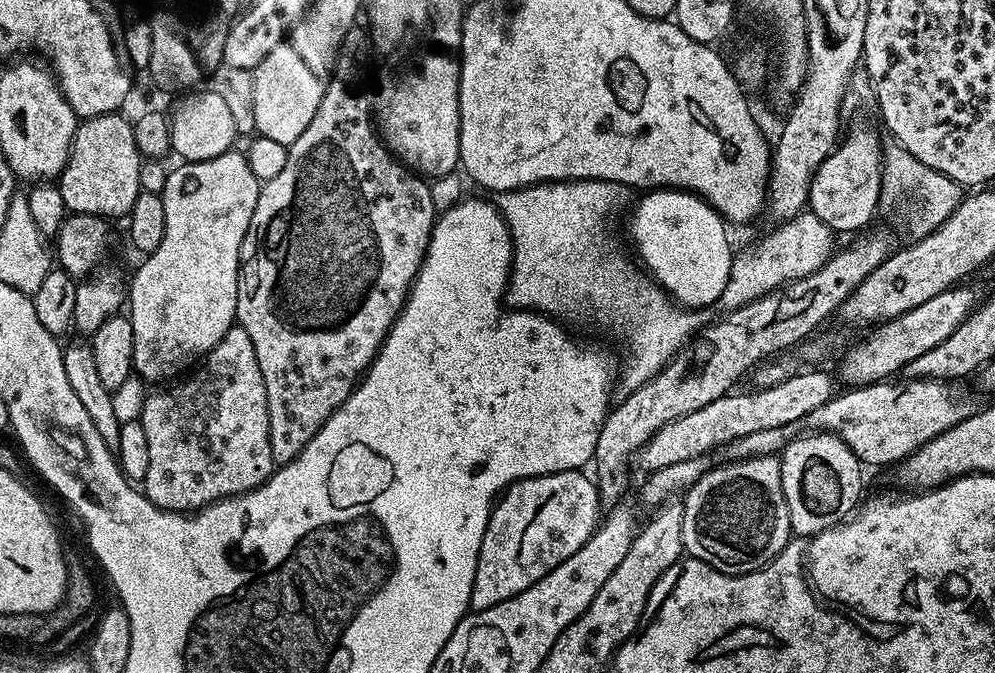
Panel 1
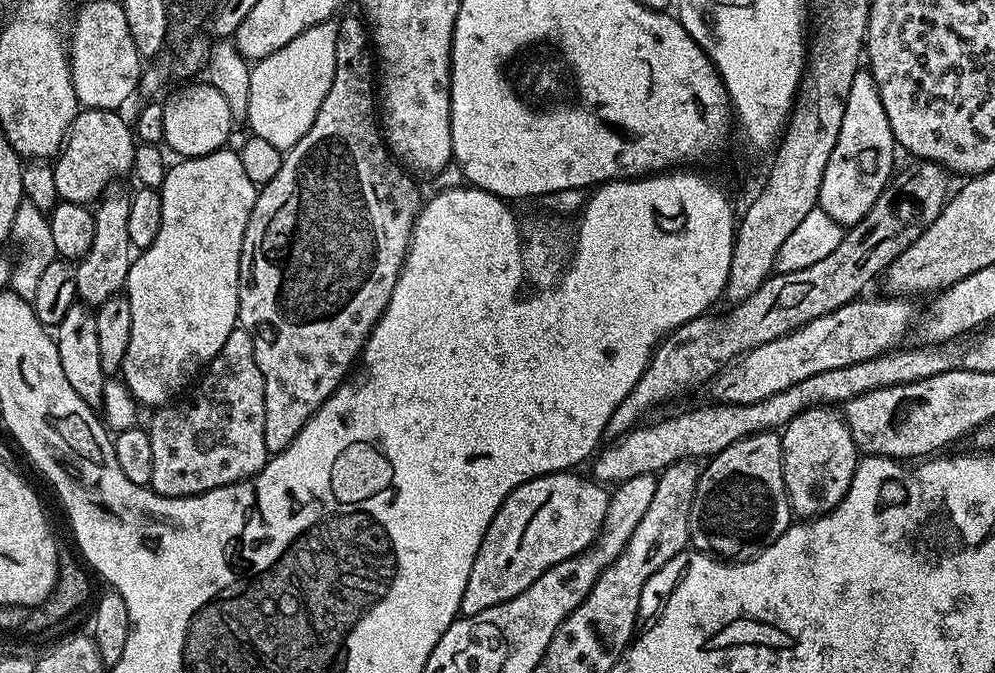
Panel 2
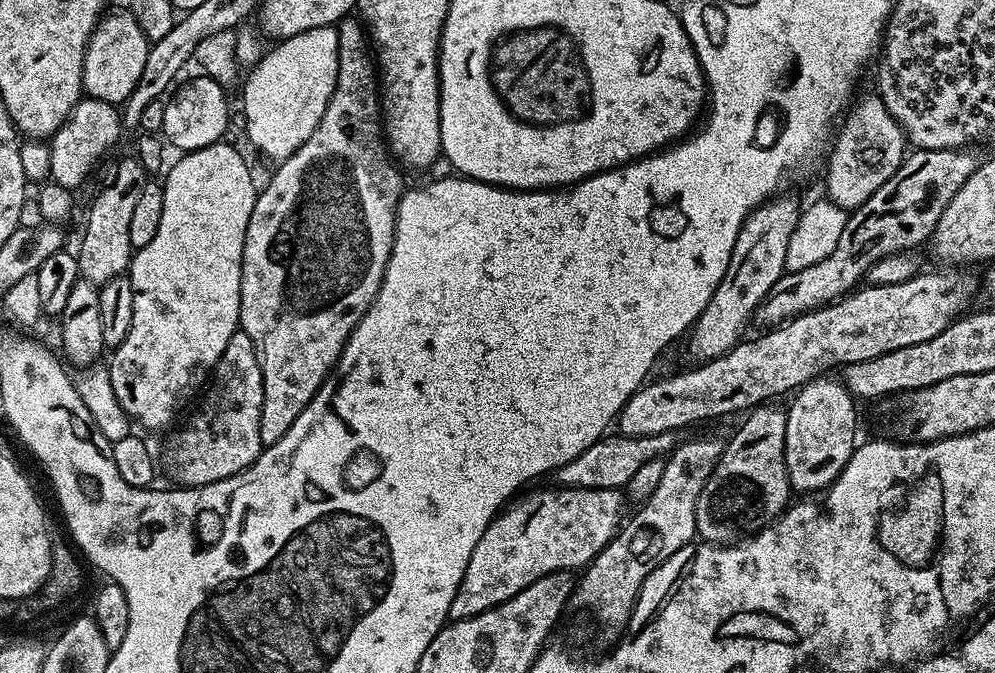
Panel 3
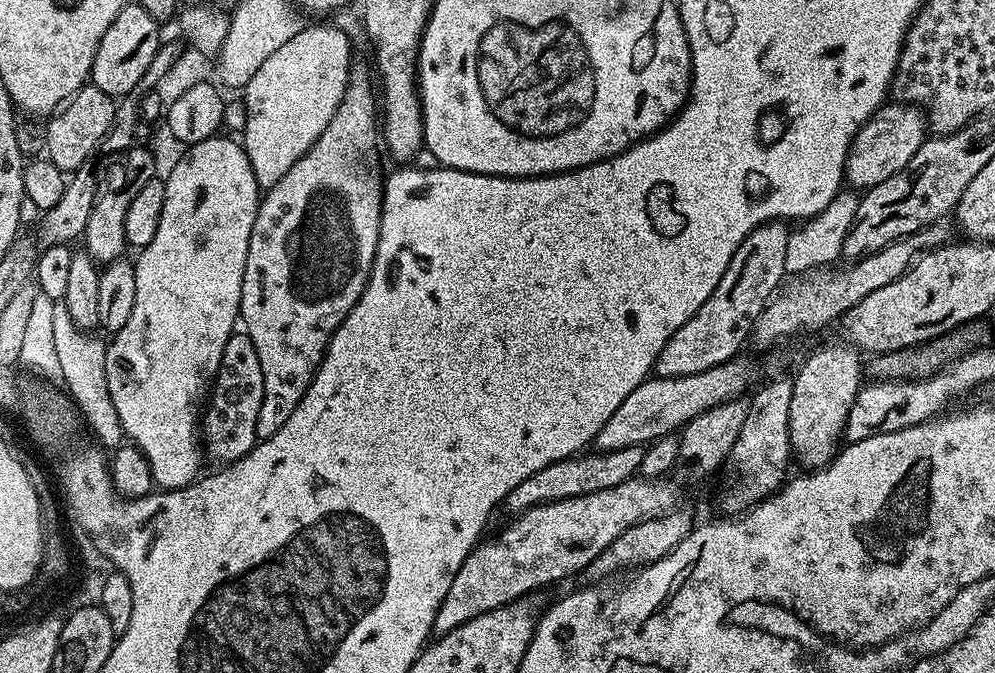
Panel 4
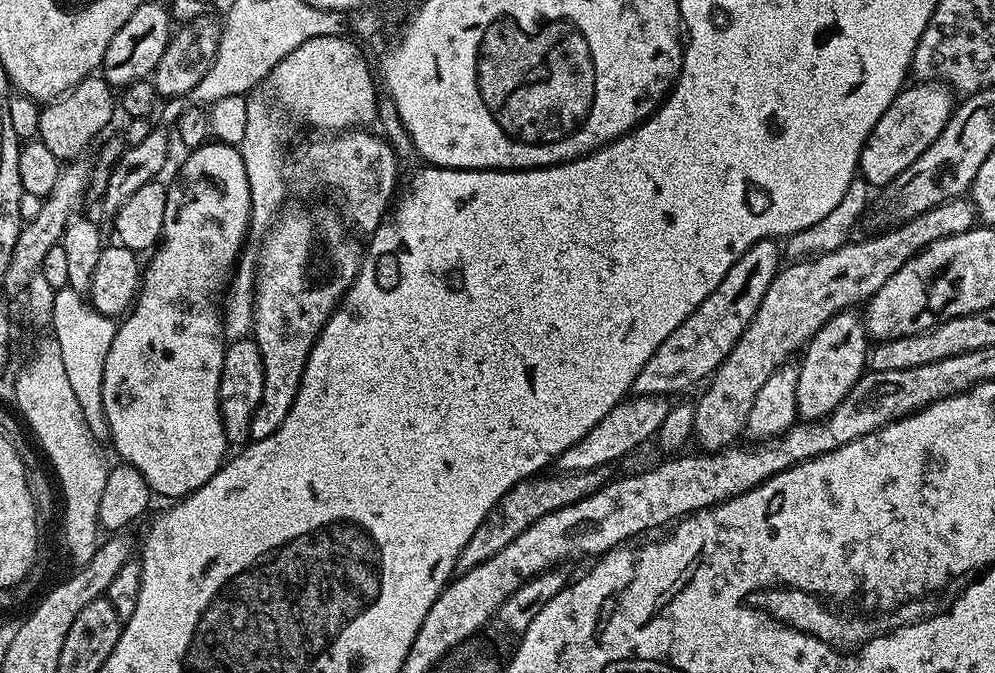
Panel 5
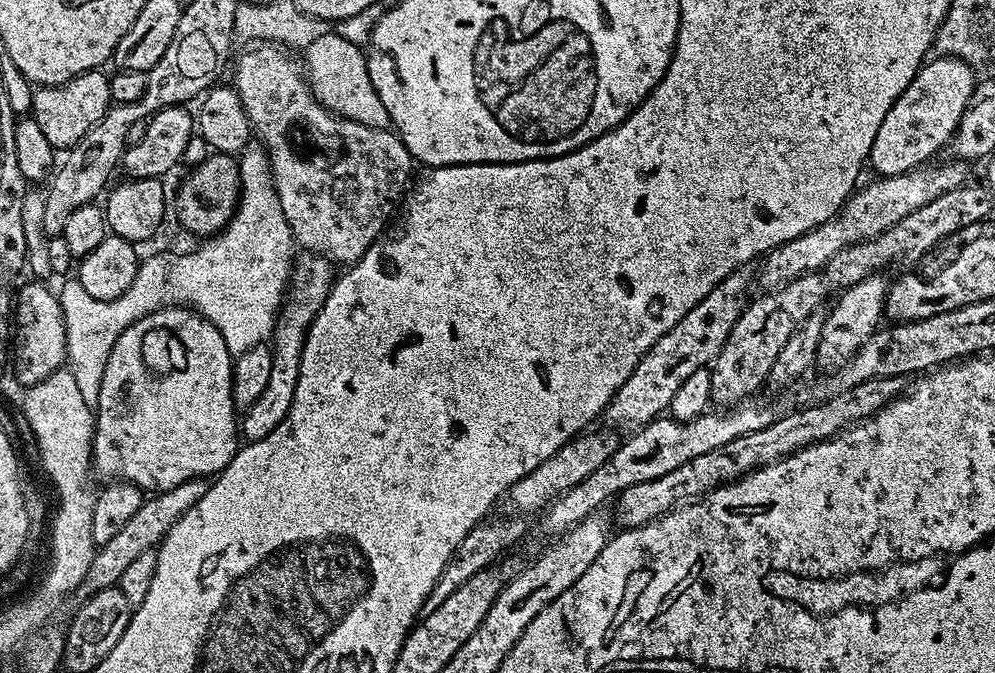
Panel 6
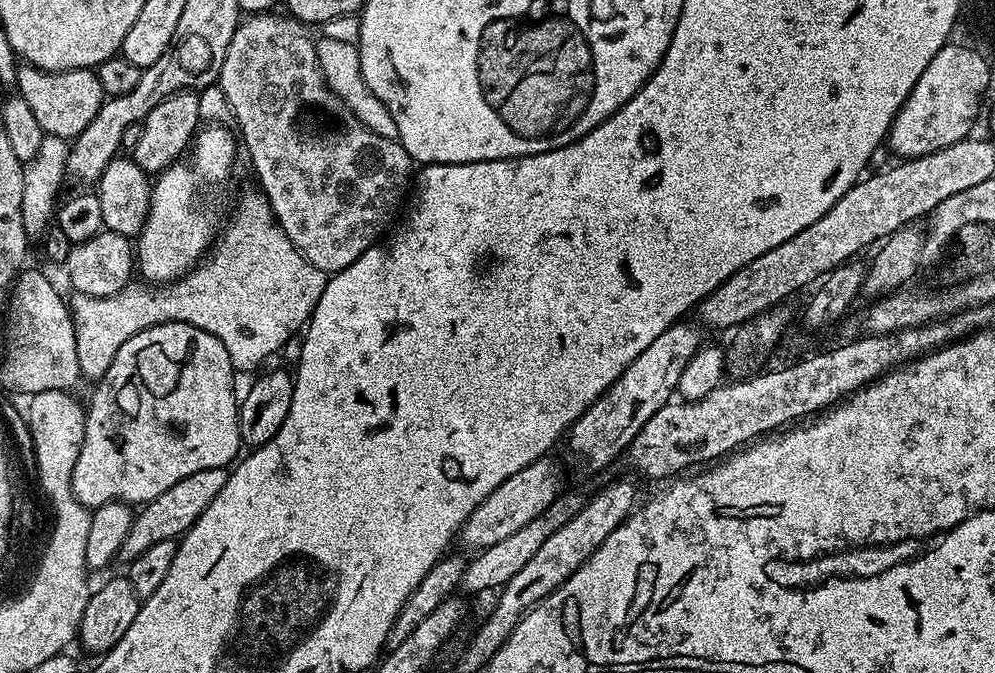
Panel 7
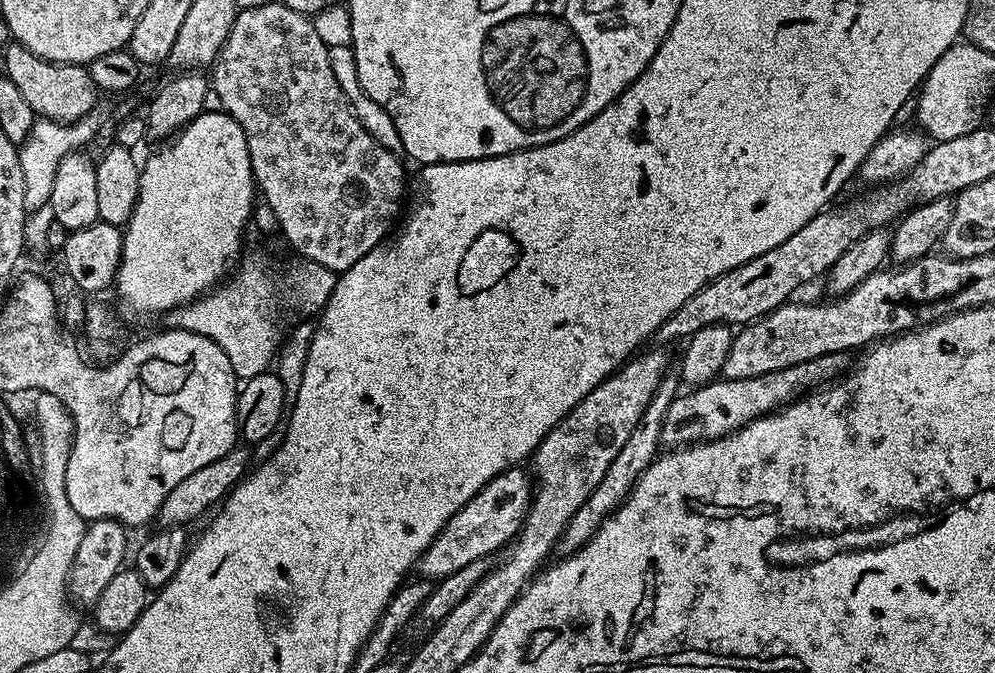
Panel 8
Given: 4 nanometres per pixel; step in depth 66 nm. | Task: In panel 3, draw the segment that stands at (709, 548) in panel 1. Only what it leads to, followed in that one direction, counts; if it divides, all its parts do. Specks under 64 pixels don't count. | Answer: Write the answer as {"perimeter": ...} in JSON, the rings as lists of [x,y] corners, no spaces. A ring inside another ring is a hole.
{"perimeter":[[[761,406],[751,409],[743,417],[743,420],[745,419],[744,425],[732,437],[727,437],[724,453],[718,458],[710,478],[706,478],[706,486],[702,486],[702,494],[698,494],[696,534],[701,541],[725,546],[737,543],[751,537],[760,529],[768,527],[788,507],[790,485],[786,470],[786,458],[784,457],[788,413],[783,407],[772,407],[776,406]]]}

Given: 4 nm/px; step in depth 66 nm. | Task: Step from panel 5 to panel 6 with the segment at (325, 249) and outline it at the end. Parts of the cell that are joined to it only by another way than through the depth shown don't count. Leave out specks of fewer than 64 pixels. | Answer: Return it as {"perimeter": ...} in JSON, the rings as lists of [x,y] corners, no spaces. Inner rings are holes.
{"perimeter":[[[301,251],[295,257],[290,284],[286,299],[276,317],[276,329],[270,337],[272,350],[272,365],[270,366],[270,379],[266,382],[266,390],[254,406],[250,406],[242,416],[242,436],[245,441],[251,442],[266,438],[286,418],[290,406],[294,402],[294,390],[298,386],[300,373],[300,355],[304,349],[304,340],[308,337],[308,327],[312,319],[322,310],[326,298],[330,294],[334,283],[334,265],[324,256],[317,256],[315,252]]]}

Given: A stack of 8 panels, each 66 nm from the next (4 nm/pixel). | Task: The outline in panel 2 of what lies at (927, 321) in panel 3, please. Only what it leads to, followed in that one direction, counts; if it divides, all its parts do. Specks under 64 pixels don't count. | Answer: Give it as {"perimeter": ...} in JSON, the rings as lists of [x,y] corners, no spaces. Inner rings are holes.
{"perimeter":[[[857,298],[846,306],[838,306],[838,310],[814,318],[798,330],[750,350],[711,381],[711,399],[717,404],[762,402],[770,398],[770,394],[778,394],[786,390],[786,386],[802,382],[802,378],[810,378],[826,370],[838,370],[842,366],[854,366],[893,351],[899,345],[896,343],[907,332],[909,335],[913,327],[913,301],[908,298],[864,299]]]}

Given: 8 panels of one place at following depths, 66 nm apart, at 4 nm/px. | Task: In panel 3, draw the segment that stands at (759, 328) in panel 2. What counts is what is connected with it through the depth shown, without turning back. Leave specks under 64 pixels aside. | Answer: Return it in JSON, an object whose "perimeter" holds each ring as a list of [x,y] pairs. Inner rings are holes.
{"perimeter":[[[921,148],[912,150],[905,155],[904,161],[898,166],[898,170],[862,206],[851,209],[846,230],[842,230],[842,238],[838,238],[838,246],[834,246],[834,251],[822,262],[814,266],[806,266],[806,270],[801,272],[785,271],[778,282],[766,294],[756,310],[755,319],[761,320],[764,326],[775,326],[782,324],[793,316],[800,316],[803,312],[811,312],[825,304],[831,304],[849,292],[853,291],[867,277],[870,266],[882,258],[886,258],[895,252],[907,252],[909,250],[919,249],[919,244],[927,245],[932,239],[932,231],[938,226],[938,218],[942,218],[942,210],[950,206],[950,198],[958,194],[958,190],[974,174],[978,166],[978,159],[968,148],[947,148],[946,150],[930,150]]]}

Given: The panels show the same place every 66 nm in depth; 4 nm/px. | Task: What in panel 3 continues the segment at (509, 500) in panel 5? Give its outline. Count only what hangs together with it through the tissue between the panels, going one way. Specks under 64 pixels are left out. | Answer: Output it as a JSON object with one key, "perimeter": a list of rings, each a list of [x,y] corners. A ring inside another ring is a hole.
{"perimeter":[[[671,432],[650,434],[649,436],[608,434],[598,442],[594,442],[594,446],[582,450],[582,454],[578,454],[578,458],[570,458],[570,462],[566,462],[566,466],[557,468],[554,473],[555,483],[562,488],[623,489],[630,482],[630,478],[634,478],[638,466],[646,466],[646,462],[667,457],[673,447],[674,436]]]}

